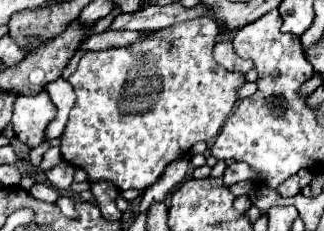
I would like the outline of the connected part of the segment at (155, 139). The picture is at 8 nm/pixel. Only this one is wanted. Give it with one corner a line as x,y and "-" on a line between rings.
197,17
193,21
161,29
129,49
87,51
81,57
77,71
67,79
73,85
77,99
59,143
63,159
81,167
87,173
89,183
109,181
119,191
145,191
161,177
171,161
183,157
197,141
211,141
233,111
237,101
235,89
245,83
241,73
225,71
213,61
211,53
217,35
219,25
213,19

